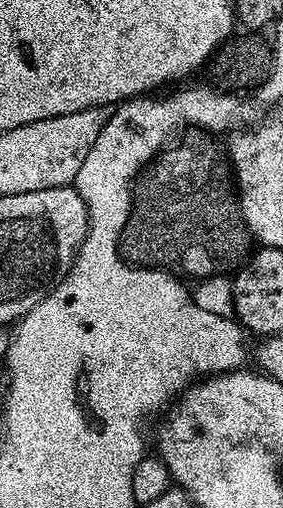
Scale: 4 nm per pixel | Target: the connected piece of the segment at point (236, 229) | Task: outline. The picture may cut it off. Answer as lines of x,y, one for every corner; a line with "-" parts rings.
189,132
185,136
186,138
174,150
166,148
152,162
146,162
141,173
138,174
137,181
133,183
133,209
129,211
127,224
121,229
121,235
117,238
117,250
130,266
144,266
151,270
168,270
170,274
180,276
185,280
190,280
189,278
200,280
225,276
230,272
236,271
246,261
247,255
251,250
251,247
249,247
251,235
245,226
245,222
241,219
239,199
235,193
235,175
231,169
231,163
226,151
222,147
220,150
217,147
216,140
213,139
216,137
210,136
205,132

